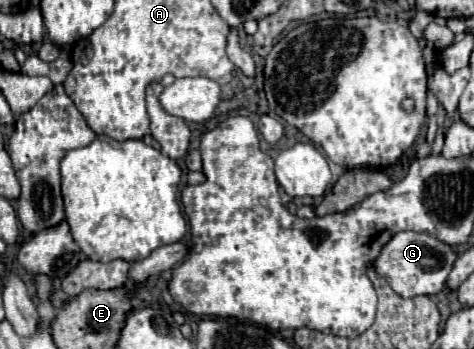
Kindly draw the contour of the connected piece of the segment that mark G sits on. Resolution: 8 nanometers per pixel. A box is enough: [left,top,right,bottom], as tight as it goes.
[374,231,458,299]

